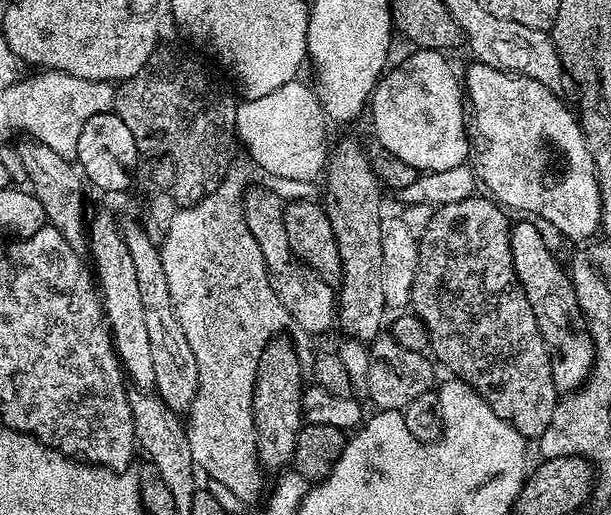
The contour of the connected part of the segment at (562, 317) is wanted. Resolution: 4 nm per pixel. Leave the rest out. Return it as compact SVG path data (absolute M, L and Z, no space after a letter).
M517 222L514 227L512 250L516 261L516 274L524 284L524 292L528 294L528 300L534 309L534 317L538 321L542 337L554 352L556 358L552 364L554 385L557 392L567 393L583 387L589 371L592 370L594 358L592 333L588 329L582 299L576 296L576 287L572 284L571 277L564 272L563 265L548 248L543 233L535 227L537 224L532 223Z

